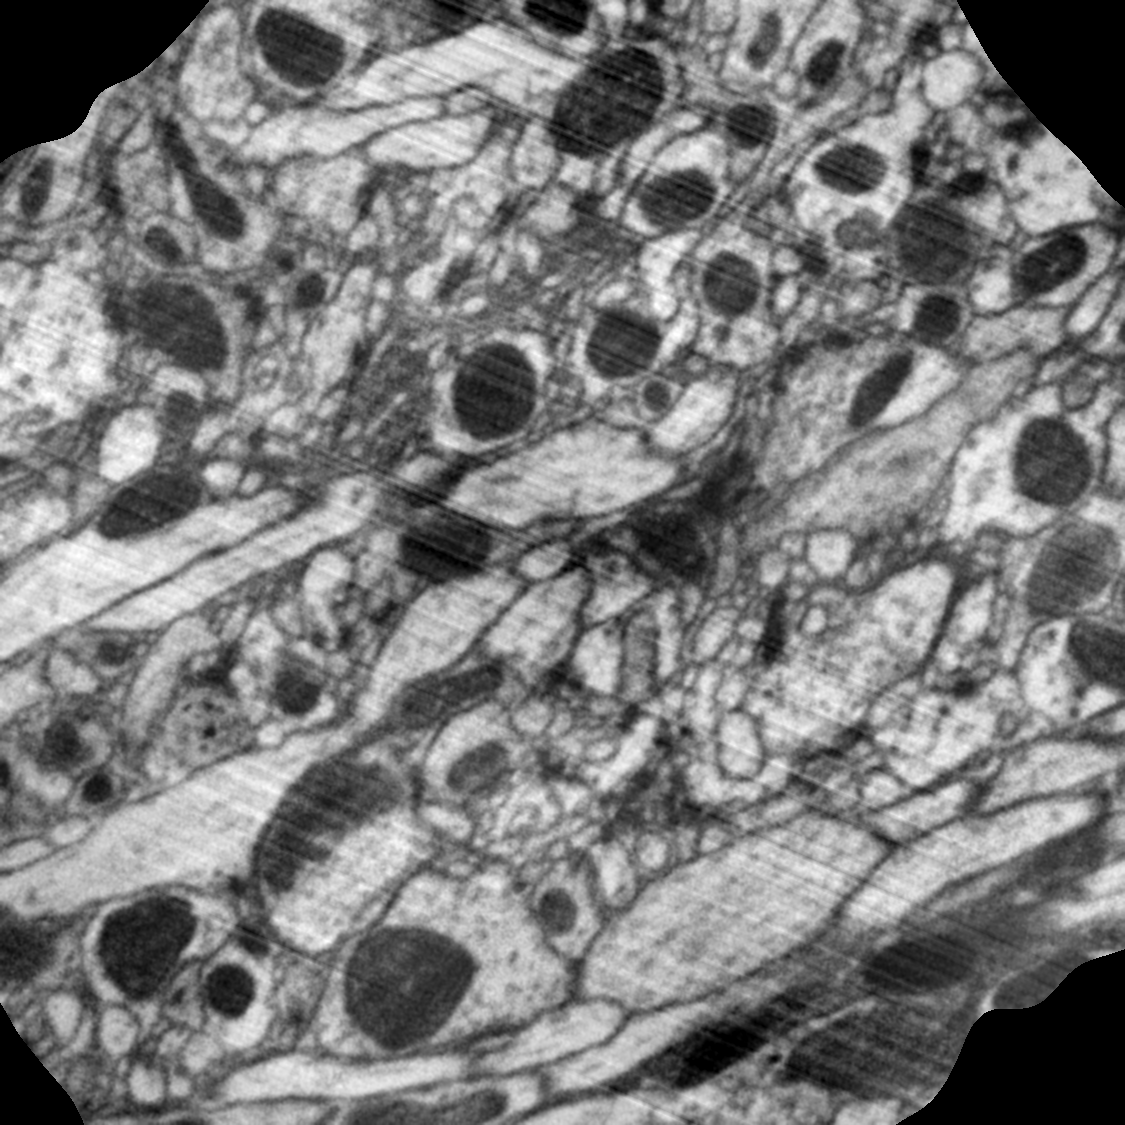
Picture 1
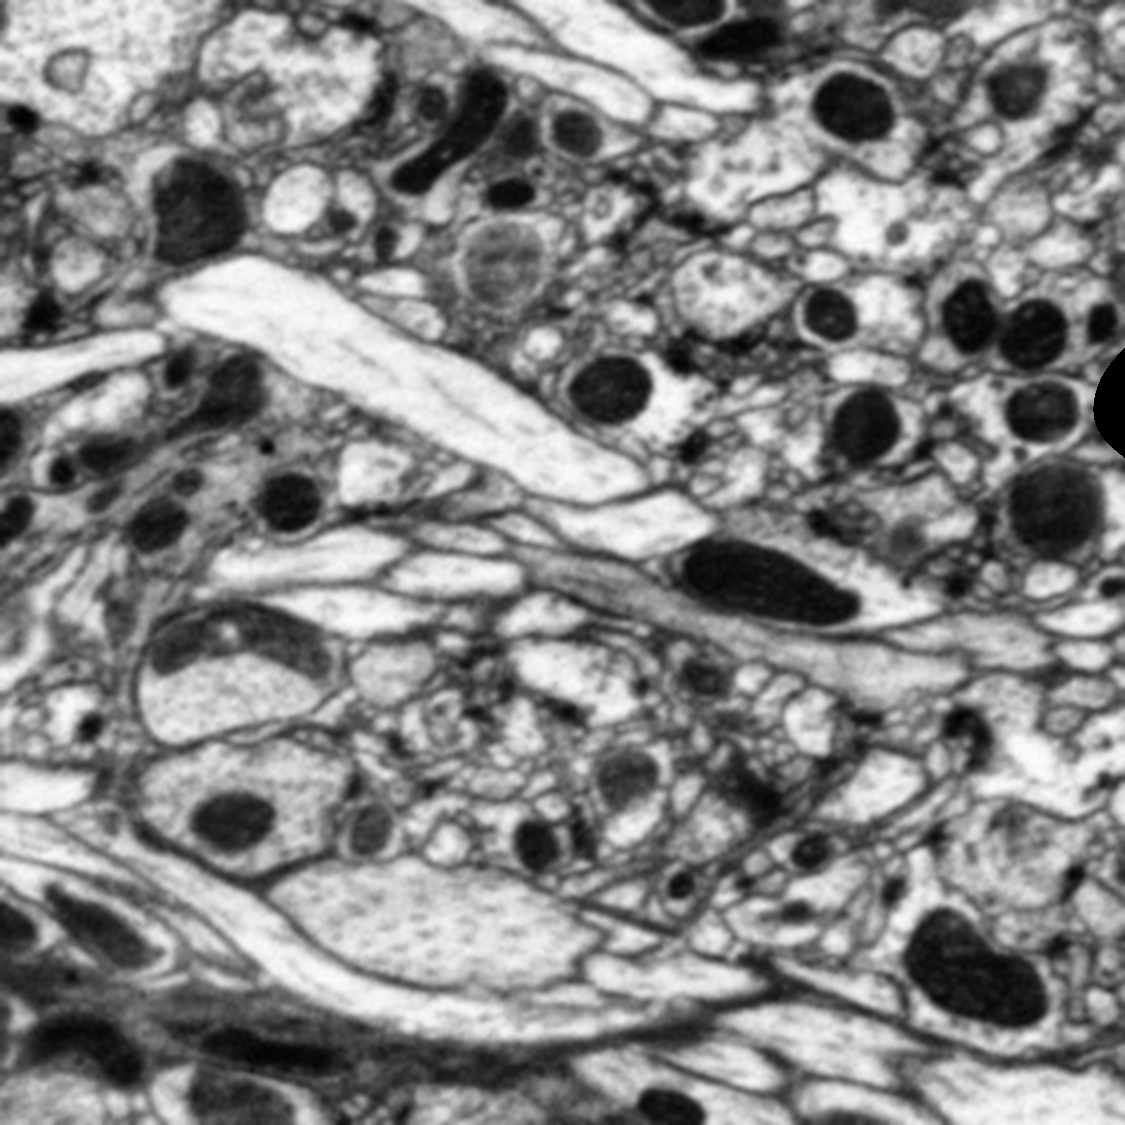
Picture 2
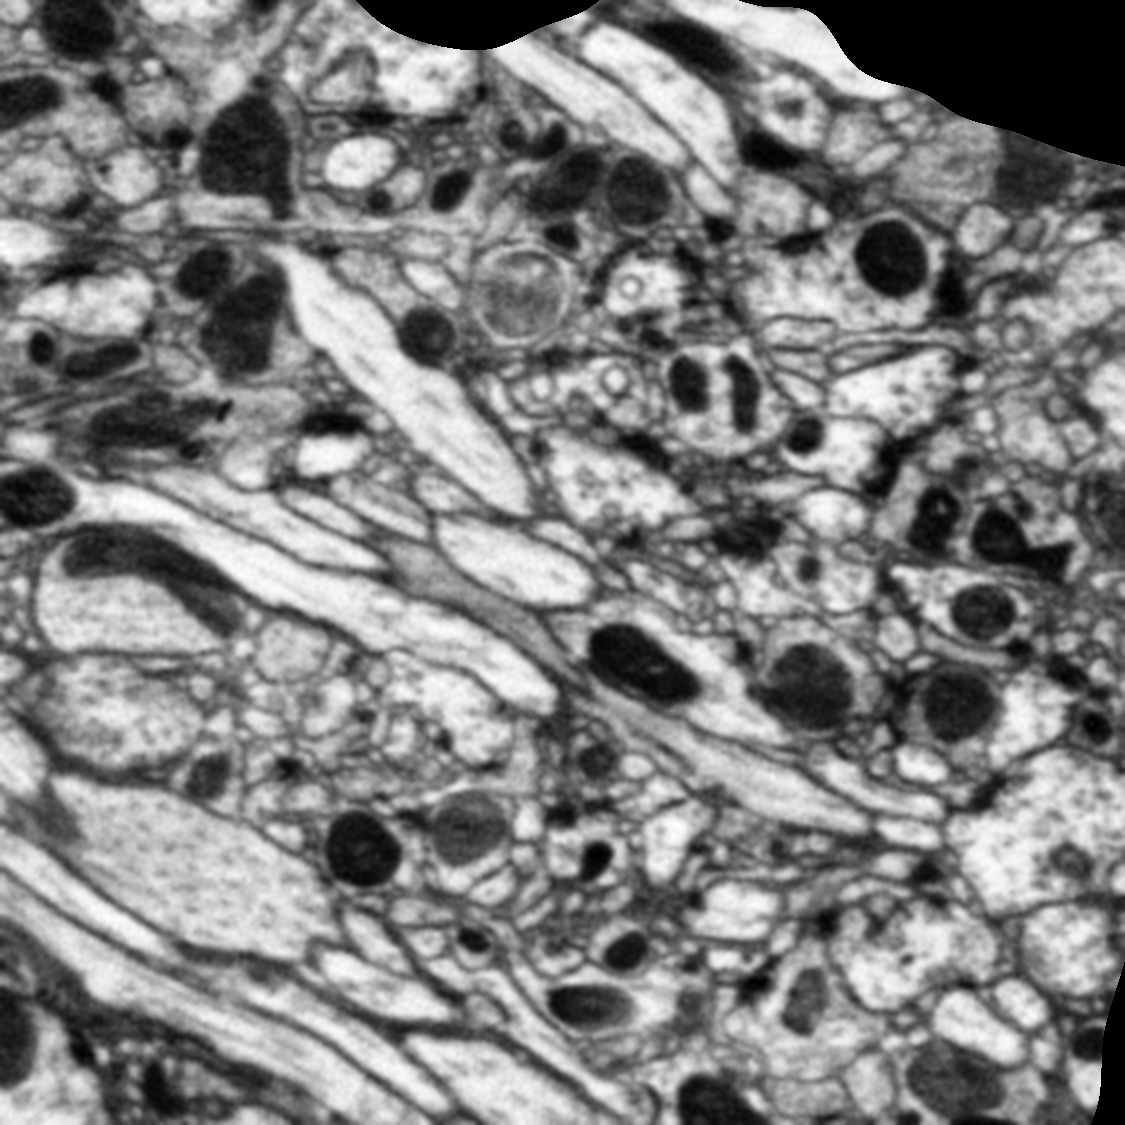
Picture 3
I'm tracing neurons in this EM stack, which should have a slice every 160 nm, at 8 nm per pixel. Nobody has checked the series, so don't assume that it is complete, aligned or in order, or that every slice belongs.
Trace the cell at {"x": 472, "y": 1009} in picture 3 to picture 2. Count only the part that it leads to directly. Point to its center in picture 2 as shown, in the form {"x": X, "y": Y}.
{"x": 708, "y": 934}

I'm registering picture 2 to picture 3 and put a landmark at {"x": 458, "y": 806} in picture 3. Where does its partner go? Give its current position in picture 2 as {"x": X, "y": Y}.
{"x": 615, "y": 767}

